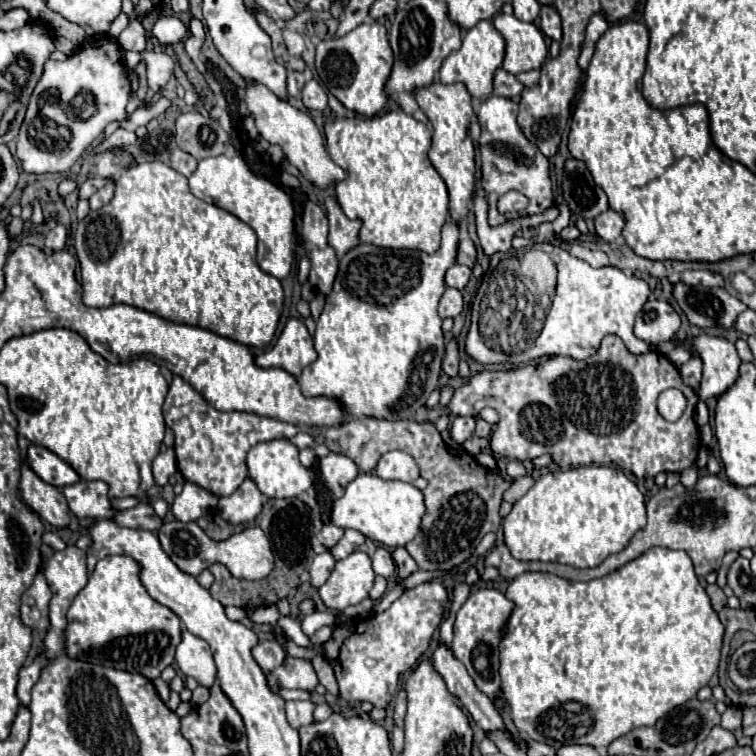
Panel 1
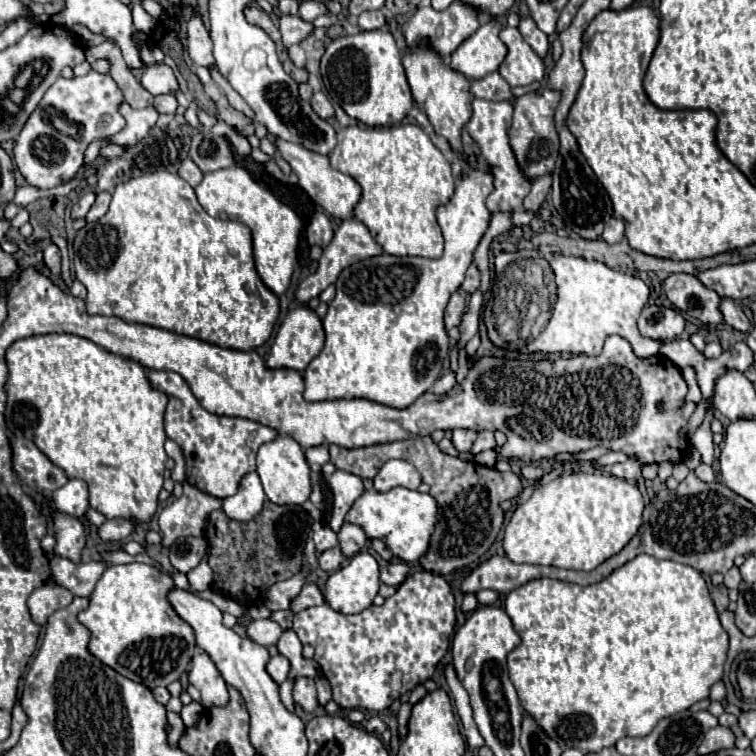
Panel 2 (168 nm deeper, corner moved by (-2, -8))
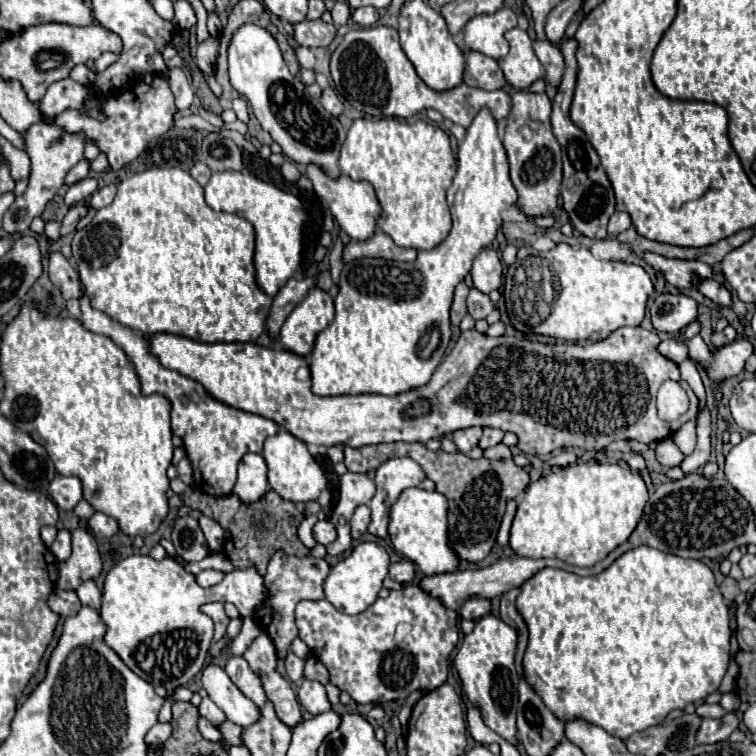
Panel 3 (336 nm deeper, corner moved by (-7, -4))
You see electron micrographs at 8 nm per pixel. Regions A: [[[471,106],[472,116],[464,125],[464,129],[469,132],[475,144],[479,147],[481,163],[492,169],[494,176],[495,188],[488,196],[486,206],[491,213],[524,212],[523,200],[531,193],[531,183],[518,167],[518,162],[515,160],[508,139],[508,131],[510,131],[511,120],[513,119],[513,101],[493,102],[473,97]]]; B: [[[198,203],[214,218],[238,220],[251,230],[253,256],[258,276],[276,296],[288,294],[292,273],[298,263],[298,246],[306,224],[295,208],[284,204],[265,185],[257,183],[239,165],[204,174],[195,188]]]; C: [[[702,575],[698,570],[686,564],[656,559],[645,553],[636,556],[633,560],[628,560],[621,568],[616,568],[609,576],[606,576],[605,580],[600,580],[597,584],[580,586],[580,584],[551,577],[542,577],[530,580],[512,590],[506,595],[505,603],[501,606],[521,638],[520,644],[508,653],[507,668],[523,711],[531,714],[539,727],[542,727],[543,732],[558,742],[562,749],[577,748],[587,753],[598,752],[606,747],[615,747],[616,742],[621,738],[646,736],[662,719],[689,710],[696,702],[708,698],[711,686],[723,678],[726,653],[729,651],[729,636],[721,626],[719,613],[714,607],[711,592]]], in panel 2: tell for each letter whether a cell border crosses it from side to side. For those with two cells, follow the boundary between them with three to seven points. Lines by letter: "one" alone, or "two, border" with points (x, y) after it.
A: one
B: one
C: one

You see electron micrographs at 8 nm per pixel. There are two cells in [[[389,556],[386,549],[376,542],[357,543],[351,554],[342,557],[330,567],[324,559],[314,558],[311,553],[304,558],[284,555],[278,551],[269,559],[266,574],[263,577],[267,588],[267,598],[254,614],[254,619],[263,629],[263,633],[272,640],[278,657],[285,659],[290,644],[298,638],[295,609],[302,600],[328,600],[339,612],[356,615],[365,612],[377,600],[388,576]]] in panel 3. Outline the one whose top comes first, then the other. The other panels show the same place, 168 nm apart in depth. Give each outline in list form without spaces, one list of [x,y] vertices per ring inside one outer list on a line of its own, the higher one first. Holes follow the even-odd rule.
[[[376,542],[357,543],[349,556],[342,557],[330,567],[329,576],[323,583],[325,599],[344,614],[356,615],[365,612],[377,600],[379,591],[384,587],[383,582],[388,576],[390,565],[389,558],[386,549]]]
[[[278,551],[269,559],[266,574],[263,577],[267,588],[267,598],[254,614],[254,619],[263,629],[263,633],[272,640],[278,657],[285,659],[290,651],[290,644],[298,638],[298,628],[295,620],[295,609],[302,600],[324,600],[323,583],[329,576],[330,565],[324,559],[314,558],[311,553],[304,558],[284,555]]]

